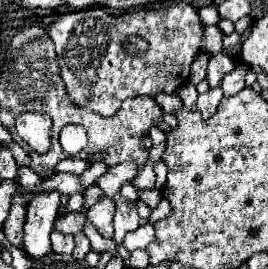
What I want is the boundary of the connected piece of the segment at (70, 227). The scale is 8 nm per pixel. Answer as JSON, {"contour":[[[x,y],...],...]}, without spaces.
{"contour":[[[81,207],[81,213],[69,213],[67,217],[59,217],[55,221],[55,229],[59,231],[65,231],[65,233],[71,233],[71,235],[77,235],[83,231],[83,225],[85,225],[85,207]]]}

